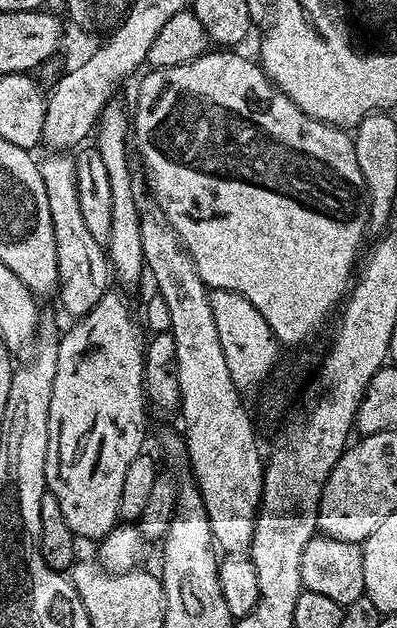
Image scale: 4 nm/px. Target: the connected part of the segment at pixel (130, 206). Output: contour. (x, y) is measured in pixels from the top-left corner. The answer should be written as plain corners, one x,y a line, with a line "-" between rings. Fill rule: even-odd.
117,100
109,101
101,112
95,129
95,149
107,170
111,190
111,228
107,253
112,277
121,286
133,286
146,273
143,256
143,236
141,235
142,207
137,206
137,194
133,191
133,174
129,171
129,150
131,154
131,118

